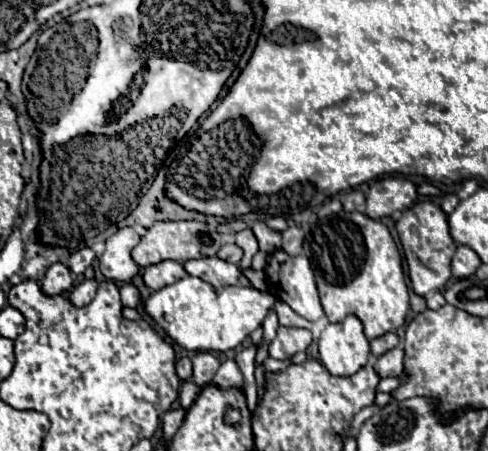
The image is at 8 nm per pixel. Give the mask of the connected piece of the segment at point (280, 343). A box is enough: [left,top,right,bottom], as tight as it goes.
[268,327,312,359]

